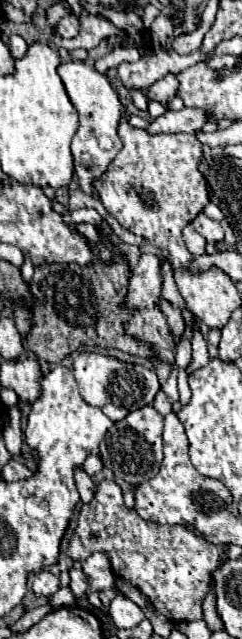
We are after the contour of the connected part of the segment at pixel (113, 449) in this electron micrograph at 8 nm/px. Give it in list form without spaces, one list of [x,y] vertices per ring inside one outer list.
[[[143,406],[127,414],[123,420],[115,422],[107,430],[107,434],[99,444],[99,456],[103,460],[103,466],[109,468],[115,474],[115,478],[129,482],[131,486],[137,486],[153,478],[161,468],[161,460],[163,460],[161,432],[163,432],[163,418],[153,406]]]

